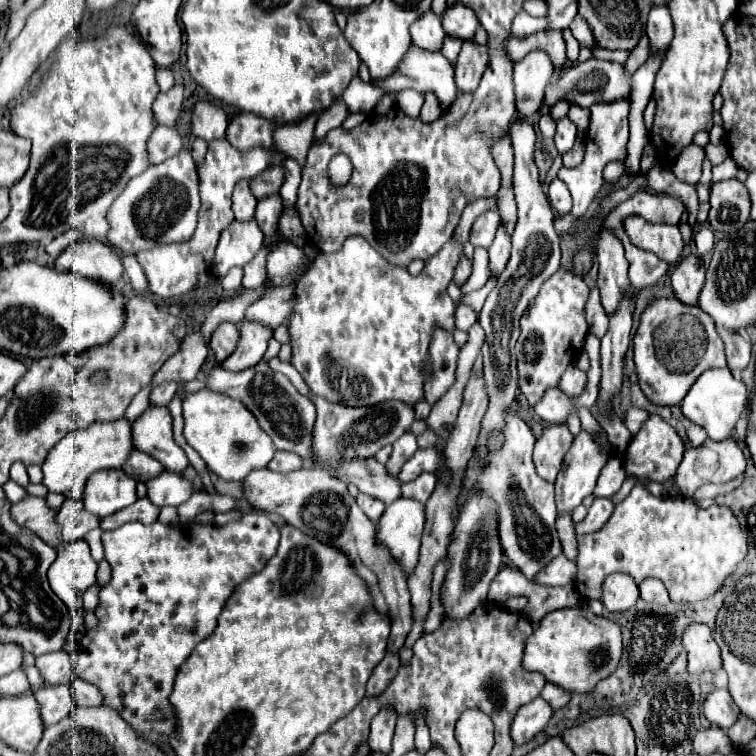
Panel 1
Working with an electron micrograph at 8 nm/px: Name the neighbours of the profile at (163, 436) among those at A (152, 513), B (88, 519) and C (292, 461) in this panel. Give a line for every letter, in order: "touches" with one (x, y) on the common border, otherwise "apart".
A: apart
B: apart
C: apart

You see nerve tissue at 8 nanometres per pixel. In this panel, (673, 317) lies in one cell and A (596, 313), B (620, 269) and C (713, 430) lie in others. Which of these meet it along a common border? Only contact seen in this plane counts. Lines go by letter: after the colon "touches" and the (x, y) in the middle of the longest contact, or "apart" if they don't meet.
A: apart
B: apart
C: touches (697, 378)

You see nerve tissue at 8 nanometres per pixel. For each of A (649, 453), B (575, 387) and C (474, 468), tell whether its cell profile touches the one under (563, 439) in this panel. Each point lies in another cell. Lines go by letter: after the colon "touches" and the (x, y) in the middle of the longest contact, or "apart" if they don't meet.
A: apart
B: apart
C: touches (535, 467)

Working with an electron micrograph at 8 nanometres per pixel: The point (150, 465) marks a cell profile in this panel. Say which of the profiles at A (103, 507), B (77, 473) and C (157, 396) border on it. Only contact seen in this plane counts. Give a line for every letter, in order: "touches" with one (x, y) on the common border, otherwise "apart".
A: touches (129, 475)
B: touches (127, 458)
C: apart

